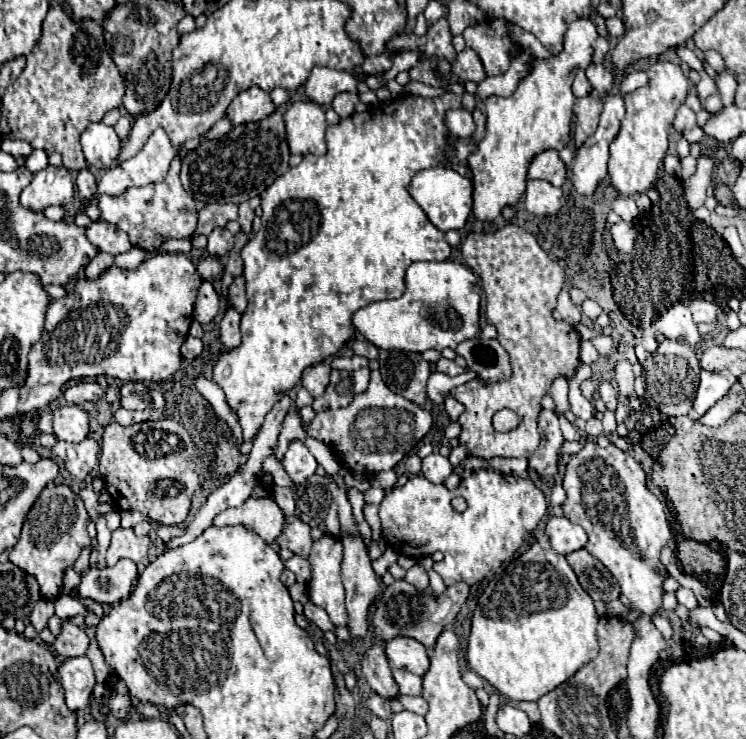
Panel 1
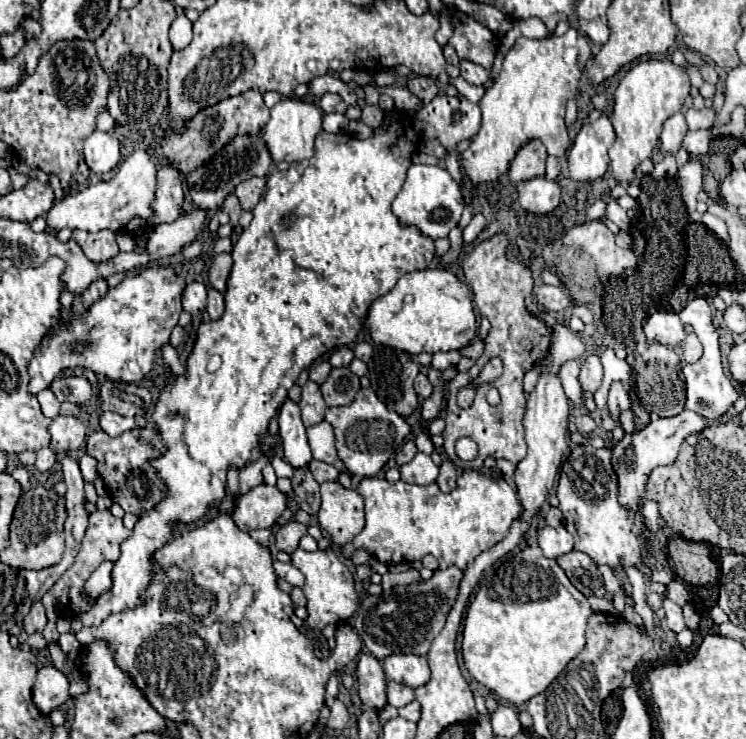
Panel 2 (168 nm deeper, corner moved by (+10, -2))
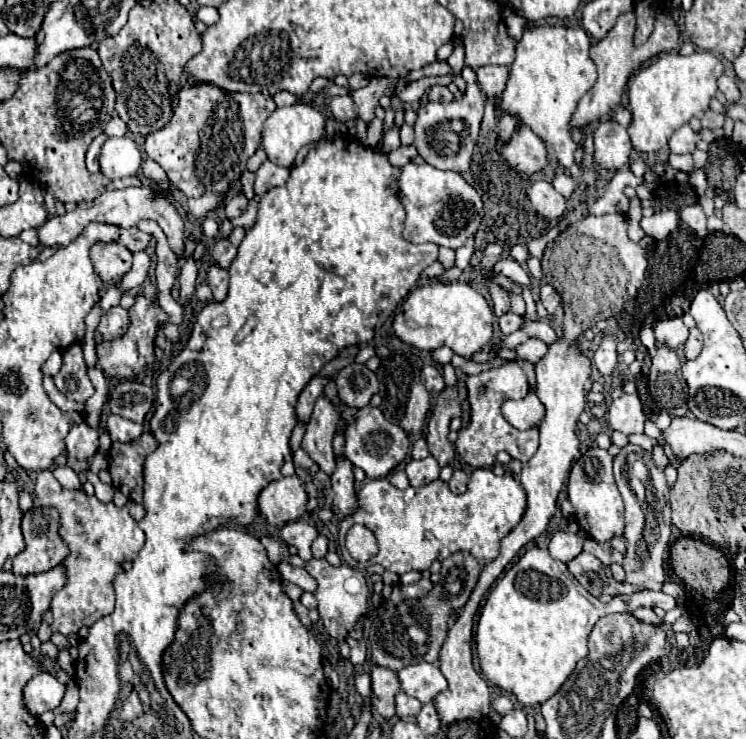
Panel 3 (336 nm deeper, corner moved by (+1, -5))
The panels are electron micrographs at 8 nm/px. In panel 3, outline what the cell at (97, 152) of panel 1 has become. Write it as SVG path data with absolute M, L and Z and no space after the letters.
M109 137L101 147L101 173L111 179L137 175L141 167L141 153L129 137Z

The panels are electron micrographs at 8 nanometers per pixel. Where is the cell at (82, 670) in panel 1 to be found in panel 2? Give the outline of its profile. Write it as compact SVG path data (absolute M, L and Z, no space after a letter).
M46 666L40 668L36 674L36 682L34 682L34 694L32 700L36 704L36 708L44 714L50 714L54 708L60 708L68 698L68 678L56 670L54 666Z

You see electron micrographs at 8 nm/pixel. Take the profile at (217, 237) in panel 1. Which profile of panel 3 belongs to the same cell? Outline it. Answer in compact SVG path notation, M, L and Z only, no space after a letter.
M241 193L235 195L235 197L231 197L231 199L225 203L225 215L227 215L227 219L239 217L239 215L241 215L241 209L245 209L247 203L249 203L249 201L247 201Z

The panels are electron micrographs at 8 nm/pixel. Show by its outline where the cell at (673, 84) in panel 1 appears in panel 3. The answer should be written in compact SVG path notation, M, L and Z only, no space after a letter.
M695 51L689 57L679 53L663 53L649 67L639 69L629 79L631 125L627 129L637 153L653 153L667 147L669 135L685 125L691 117L701 117L717 91L717 79L723 63L709 51Z

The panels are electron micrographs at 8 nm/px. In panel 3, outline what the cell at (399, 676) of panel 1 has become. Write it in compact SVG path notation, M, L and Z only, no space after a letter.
M397 693L395 703L397 703L397 715L399 717L403 717L403 715L417 715L419 709L421 709L421 703L415 697L409 697L405 693Z

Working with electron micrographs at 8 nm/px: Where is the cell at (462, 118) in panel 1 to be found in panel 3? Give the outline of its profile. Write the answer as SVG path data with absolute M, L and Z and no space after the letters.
M463 67L461 77L467 81L467 91L463 93L463 97L453 101L451 105L443 105L441 113L435 113L433 103L429 103L429 101L421 103L419 117L415 123L415 147L417 147L419 155L429 165L435 165L437 169L443 169L443 171L449 169L449 171L457 171L457 173L469 171L471 155L475 149L475 141L477 141L481 119L483 119L483 107L485 107L483 93L477 85L475 71L471 67Z

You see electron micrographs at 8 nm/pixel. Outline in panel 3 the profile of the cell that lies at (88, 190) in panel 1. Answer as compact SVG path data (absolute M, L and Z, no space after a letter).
M105 132L101 133L101 135L97 136L92 141L86 152L86 166L87 169L93 174L96 174L100 171L99 156L101 152L101 147L107 138L108 137Z

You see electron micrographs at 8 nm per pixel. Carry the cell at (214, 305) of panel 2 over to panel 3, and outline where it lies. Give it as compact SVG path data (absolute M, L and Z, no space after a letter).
M213 265L207 273L207 285L213 289L213 299L223 301L223 297L227 297L227 289L229 289L229 273L225 269L221 269L219 265Z

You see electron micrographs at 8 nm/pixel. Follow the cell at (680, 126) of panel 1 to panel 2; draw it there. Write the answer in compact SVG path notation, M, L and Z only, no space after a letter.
M676 112L674 116L670 116L666 122L664 122L664 130L660 134L660 148L664 152L678 152L680 146L682 146L682 140L684 140L684 134L688 132L688 126L686 126L686 120L684 120L684 114L682 112Z

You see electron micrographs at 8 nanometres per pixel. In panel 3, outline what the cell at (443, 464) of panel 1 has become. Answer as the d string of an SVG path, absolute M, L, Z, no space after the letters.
M431 455L421 461L409 461L407 469L405 469L411 487L421 487L421 485L427 485L427 483L439 479L439 471L441 471L441 467L435 461L435 457L431 457Z

